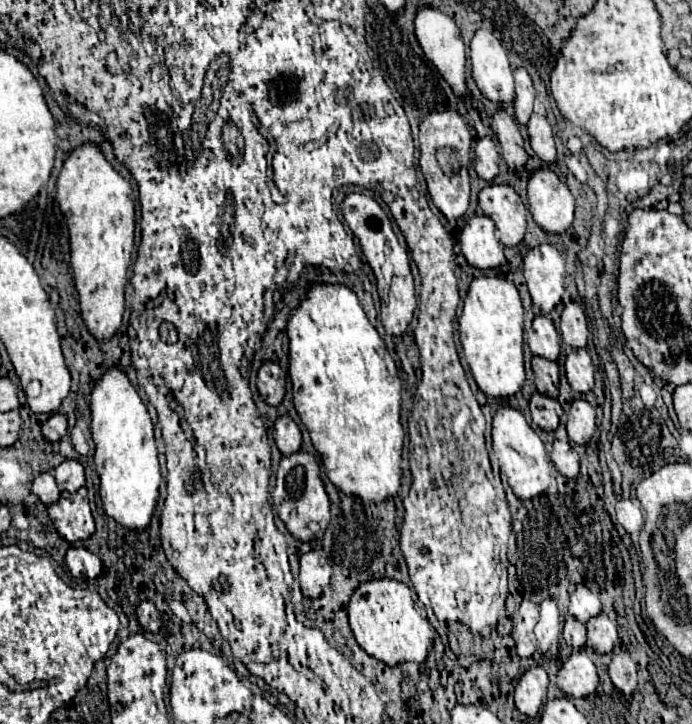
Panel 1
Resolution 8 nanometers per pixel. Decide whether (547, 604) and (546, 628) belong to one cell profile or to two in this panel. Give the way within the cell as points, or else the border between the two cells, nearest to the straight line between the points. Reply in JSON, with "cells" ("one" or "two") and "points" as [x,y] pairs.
{"cells":"one","points":[[548,616]]}

